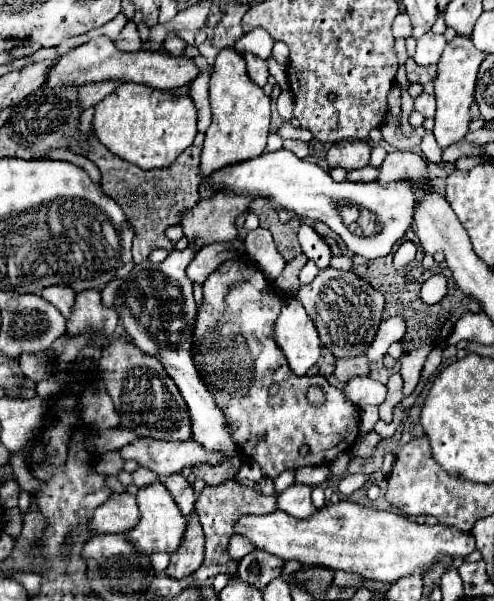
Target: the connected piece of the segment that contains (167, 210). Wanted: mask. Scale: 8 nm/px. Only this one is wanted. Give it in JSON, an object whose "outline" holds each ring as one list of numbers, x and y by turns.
{"outline":[[95,140,95,148,89,160,93,160,101,170,101,188,105,194,109,194,125,212,127,222,131,222,135,230,133,238,133,260,139,264,147,260,149,252,153,248,163,248,171,252,175,244,165,238,165,228,179,224,179,214,185,208,191,208,199,200,199,154,201,148,189,146,185,152,181,152,175,162,167,168,153,168,153,170,141,170,135,164,121,162,119,156,111,154,105,146,101,146]]}

